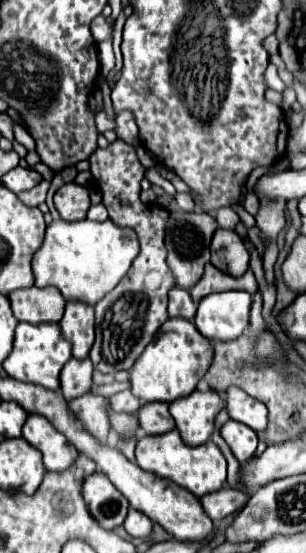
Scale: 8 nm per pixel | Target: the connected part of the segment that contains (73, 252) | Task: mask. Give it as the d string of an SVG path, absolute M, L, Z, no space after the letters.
M56 220L46 228L46 238L40 250L34 254L32 270L38 288L56 286L64 300L78 300L94 306L126 276L138 252L140 242L136 232L132 228L116 226L112 220Z

